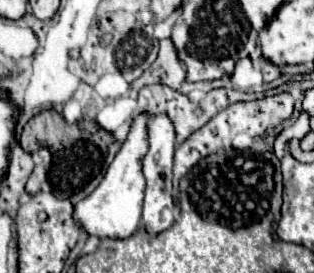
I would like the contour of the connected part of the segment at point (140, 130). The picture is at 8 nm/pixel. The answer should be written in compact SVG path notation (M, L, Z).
M145 113L135 117L127 141L123 143L121 151L115 155L115 159L109 165L99 187L89 197L85 197L83 201L79 201L75 205L73 221L87 235L99 237L99 239L127 239L137 231L137 227L141 223L143 191L145 191L141 157L147 153L147 121L149 121L149 115L145 115Z

